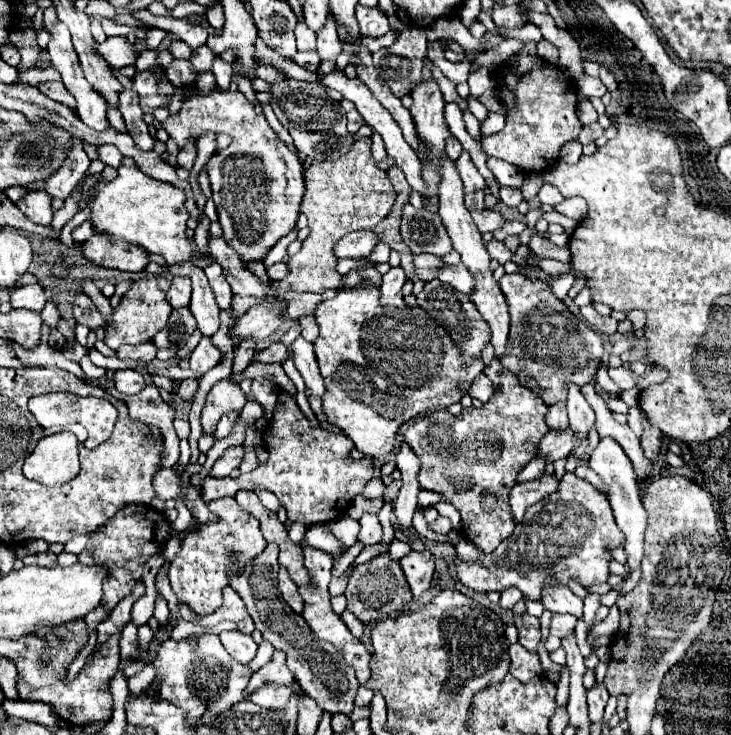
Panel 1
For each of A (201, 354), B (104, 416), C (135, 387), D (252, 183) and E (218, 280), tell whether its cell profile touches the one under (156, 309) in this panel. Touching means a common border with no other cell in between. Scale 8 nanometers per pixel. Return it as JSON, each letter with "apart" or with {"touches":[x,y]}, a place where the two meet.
{"A":"apart","B":"apart","C":"apart","D":"apart","E":"apart"}

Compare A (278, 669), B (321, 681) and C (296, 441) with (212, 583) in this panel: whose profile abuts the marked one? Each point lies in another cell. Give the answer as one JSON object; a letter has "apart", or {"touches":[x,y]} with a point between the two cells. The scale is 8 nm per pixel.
{"A":"apart","B":{"touches":[246,565]},"C":{"touches":[221,497]}}

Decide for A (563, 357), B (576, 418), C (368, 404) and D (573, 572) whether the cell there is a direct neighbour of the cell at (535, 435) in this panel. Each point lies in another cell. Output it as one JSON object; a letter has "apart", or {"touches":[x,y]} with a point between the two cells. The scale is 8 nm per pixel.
{"A":{"touches":[508,369]},"B":"apart","C":{"touches":[427,413]},"D":{"touches":[502,540]}}

